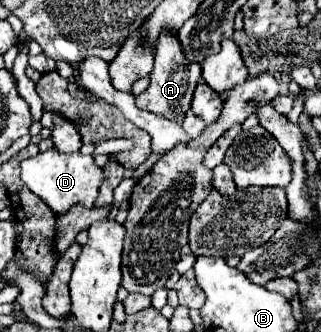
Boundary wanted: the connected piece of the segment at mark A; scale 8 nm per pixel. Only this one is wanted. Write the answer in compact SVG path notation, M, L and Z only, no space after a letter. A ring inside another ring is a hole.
M172 30L160 32L160 36L156 40L156 54L154 56L156 56L154 70L148 76L150 84L140 96L136 96L136 106L142 110L148 110L148 112L160 112L162 116L168 116L170 120L182 122L186 112L190 110L192 94L194 94L194 88L200 80L202 68L200 68L200 64L186 60L180 38Z

